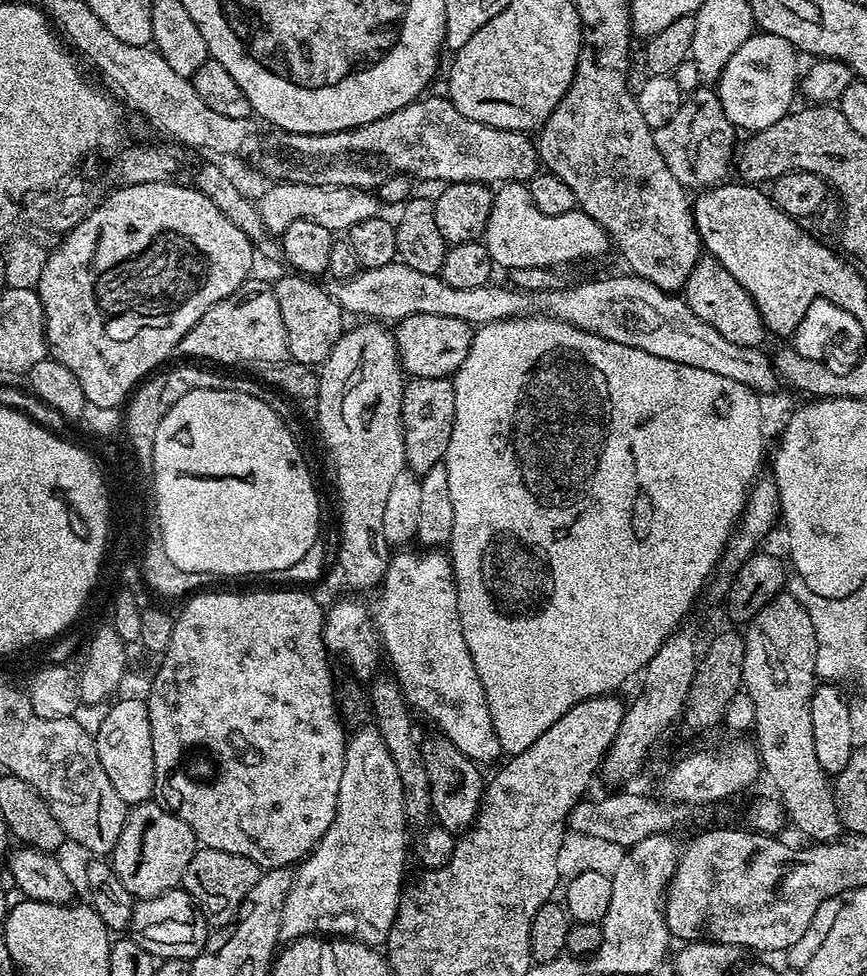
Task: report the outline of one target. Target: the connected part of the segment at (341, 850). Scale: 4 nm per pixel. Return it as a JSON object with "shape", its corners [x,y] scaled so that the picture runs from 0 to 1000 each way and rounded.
{"shape":[[[415,744],[405,751],[397,767],[397,788],[394,789],[394,805],[390,805],[390,826],[385,834],[385,842],[376,850],[376,855],[364,864],[364,868],[355,874],[353,880],[345,886],[340,892],[337,910],[332,913],[330,928],[325,932],[325,949],[323,950],[323,963],[336,965],[338,963],[348,963],[352,959],[368,959],[373,957],[378,961],[400,961],[412,963],[415,967],[424,967],[431,972],[446,968],[448,958],[457,944],[457,933],[461,927],[464,909],[461,905],[466,902],[466,848],[468,841],[466,838],[466,823],[464,822],[464,801],[459,797],[459,785],[454,785],[454,777],[445,766],[445,760],[441,752],[431,744]]]}

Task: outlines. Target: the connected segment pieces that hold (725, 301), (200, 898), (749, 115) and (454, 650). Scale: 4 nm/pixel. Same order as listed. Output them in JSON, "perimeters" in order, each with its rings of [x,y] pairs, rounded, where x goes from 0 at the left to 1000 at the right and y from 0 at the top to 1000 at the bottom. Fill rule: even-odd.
{"perimeters":[[[[806,266],[788,293],[787,305],[794,310],[800,323],[810,326],[814,334],[824,334],[824,338],[828,338],[828,342],[833,342],[837,350],[851,350],[851,355],[862,357],[877,357],[880,353],[884,337],[871,309],[847,285],[847,281],[842,281],[842,277],[837,277],[837,273],[833,273],[826,266]]],[[[231,867],[227,868],[224,879],[219,879],[219,887],[215,887],[210,910],[217,914],[227,935],[235,939],[238,947],[246,952],[258,953],[278,938],[288,912],[293,912],[301,897],[300,886],[288,879],[279,879],[279,875],[265,875],[261,871]]],[[[877,33],[866,36],[863,41],[856,43],[855,49],[837,64],[835,74],[832,75],[828,81],[828,97],[837,121],[850,132],[875,133],[884,129],[893,129],[893,125],[897,125],[909,118],[915,110],[913,57],[916,58],[916,50],[911,43],[907,43],[907,39],[897,39],[887,33]]],[[[511,565],[461,566],[449,573],[441,601],[437,603],[438,616],[434,619],[434,643],[438,647],[443,668],[457,688],[454,696],[461,702],[471,721],[481,731],[484,728],[491,737],[499,738],[507,745],[504,747],[510,753],[525,766],[533,768],[537,777],[551,784],[562,785],[579,775],[577,757],[565,736],[565,723],[551,695],[551,686],[547,686],[544,671],[533,650],[521,575],[513,567],[511,570],[507,566]]]]}

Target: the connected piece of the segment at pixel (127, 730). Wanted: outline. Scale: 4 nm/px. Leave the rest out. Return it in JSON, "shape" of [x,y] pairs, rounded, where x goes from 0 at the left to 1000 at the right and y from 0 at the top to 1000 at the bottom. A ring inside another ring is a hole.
{"shape":[[[165,716],[138,717],[130,725],[126,724],[120,731],[118,744],[108,752],[113,777],[118,781],[118,789],[127,797],[131,809],[136,809],[136,818],[141,818],[144,824],[156,826],[170,824],[176,819],[180,811],[180,794],[178,793],[178,764],[173,756],[173,740],[171,739],[171,723]]]}

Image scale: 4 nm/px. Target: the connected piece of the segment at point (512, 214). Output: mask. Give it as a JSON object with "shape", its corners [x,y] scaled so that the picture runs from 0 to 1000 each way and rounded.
{"shape":[[[581,186],[571,194],[567,202],[567,214],[556,249],[563,253],[569,272],[577,274],[578,270],[581,277],[597,274],[637,277],[641,275],[640,270],[660,270],[663,266],[683,266],[686,262],[694,261],[700,254],[704,254],[704,243],[692,230],[682,225],[675,217],[666,215],[657,219],[644,219],[642,221],[625,219],[625,215],[621,215],[621,211],[611,207],[611,199],[603,188]]]}

